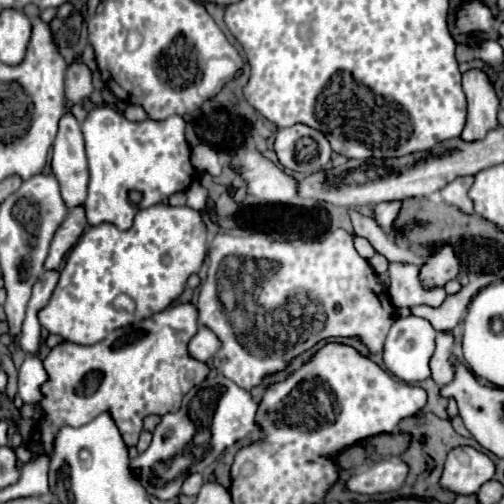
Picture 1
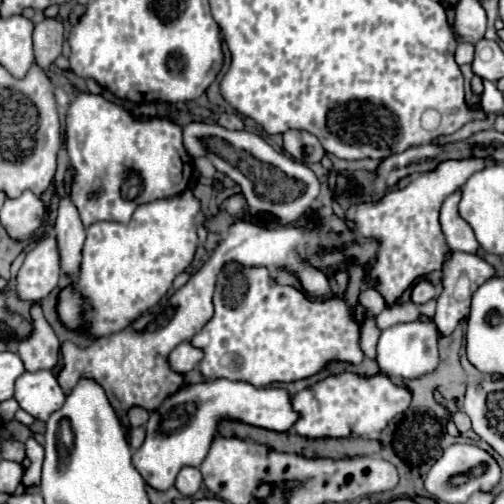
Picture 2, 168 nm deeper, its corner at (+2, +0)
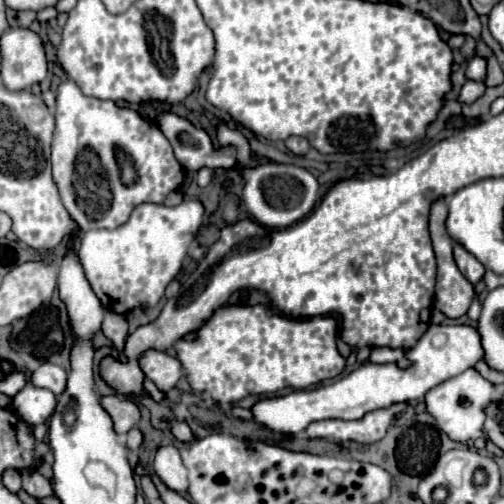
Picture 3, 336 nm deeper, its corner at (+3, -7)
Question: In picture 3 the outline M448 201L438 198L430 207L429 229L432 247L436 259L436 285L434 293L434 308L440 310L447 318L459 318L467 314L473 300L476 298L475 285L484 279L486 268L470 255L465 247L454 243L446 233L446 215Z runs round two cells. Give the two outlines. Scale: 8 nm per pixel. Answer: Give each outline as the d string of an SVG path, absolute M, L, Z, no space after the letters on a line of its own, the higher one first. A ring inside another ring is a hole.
M438 198L430 207L429 229L436 259L436 285L433 306L440 310L445 317L454 319L467 314L473 300L476 298L476 292L475 285L459 270L454 260L452 249L454 241L446 233L447 205L448 201L446 199Z
M459 243L452 244L452 249L459 270L467 276L472 284L476 285L481 279L484 279L486 268L475 256L470 255L470 252Z

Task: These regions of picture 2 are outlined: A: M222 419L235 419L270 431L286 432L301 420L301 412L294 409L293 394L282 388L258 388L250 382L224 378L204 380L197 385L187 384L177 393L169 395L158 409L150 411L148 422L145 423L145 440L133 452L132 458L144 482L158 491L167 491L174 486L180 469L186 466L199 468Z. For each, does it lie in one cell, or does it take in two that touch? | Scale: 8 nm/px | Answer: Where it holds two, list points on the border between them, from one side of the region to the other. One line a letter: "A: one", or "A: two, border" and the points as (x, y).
A: one

